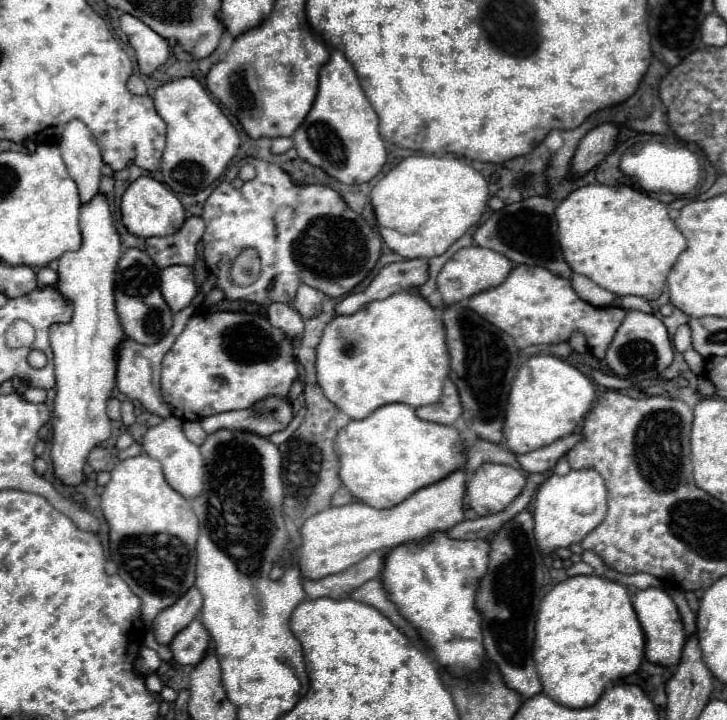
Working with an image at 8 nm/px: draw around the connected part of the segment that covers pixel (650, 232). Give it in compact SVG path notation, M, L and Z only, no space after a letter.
M589 184L577 188L555 210L557 242L563 256L575 274L591 278L597 286L617 296L641 296L645 300L657 300L665 290L669 268L677 262L677 256L685 252L687 240L669 218L667 204L631 188L631 186L603 186Z

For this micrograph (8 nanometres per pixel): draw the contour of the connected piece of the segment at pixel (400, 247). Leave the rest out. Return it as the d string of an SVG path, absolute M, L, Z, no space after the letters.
M409 156L371 190L379 234L403 258L433 258L443 254L481 220L487 200L489 188L485 178L453 156Z

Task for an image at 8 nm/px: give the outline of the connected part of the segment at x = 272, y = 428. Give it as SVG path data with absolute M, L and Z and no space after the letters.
M265 398L247 410L233 410L223 414L213 414L201 420L201 428L211 434L221 428L249 430L259 436L271 436L273 432L285 430L293 420L293 408L287 400Z

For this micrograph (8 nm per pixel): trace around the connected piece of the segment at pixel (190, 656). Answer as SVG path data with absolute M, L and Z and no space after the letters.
M193 620L185 630L181 630L171 642L171 654L175 664L199 664L207 652L209 634L199 620Z

